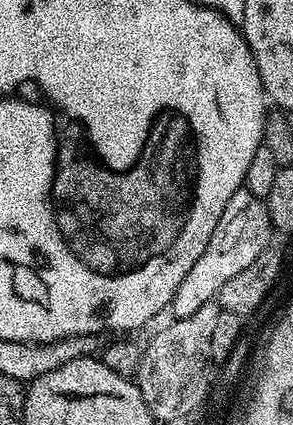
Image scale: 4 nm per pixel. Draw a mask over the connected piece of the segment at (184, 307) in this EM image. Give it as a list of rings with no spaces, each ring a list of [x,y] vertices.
[[[245,189],[232,193],[228,205],[224,205],[224,213],[220,213],[220,221],[216,221],[216,229],[212,229],[212,237],[208,237],[208,245],[204,245],[204,253],[200,253],[200,261],[188,269],[184,281],[176,288],[169,314],[174,319],[192,317],[203,305],[215,302],[224,284],[271,246],[270,235],[272,228],[265,202]]]

